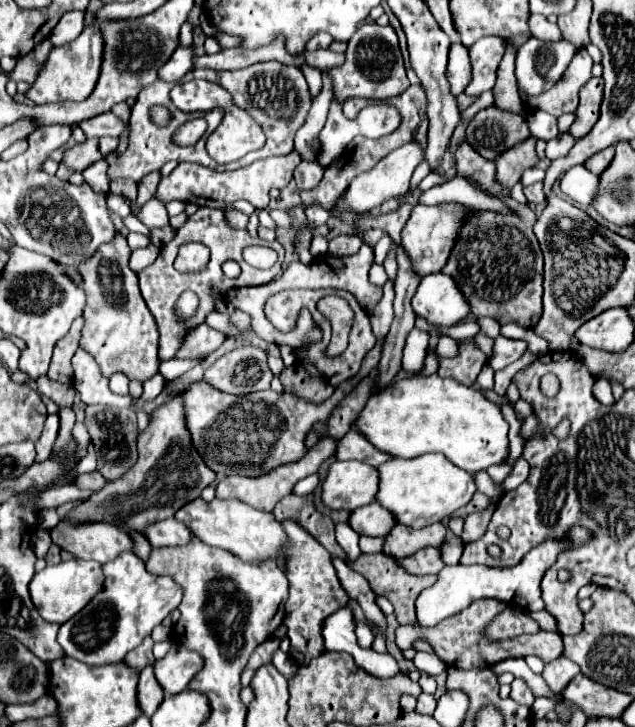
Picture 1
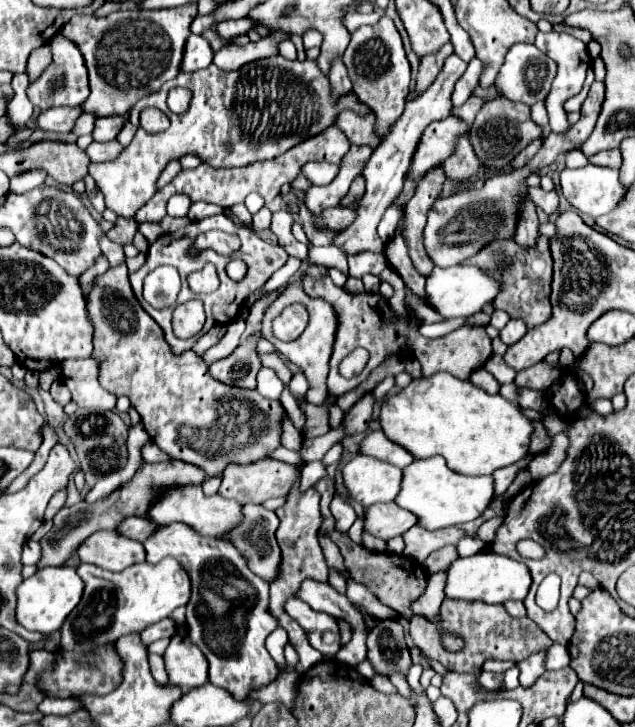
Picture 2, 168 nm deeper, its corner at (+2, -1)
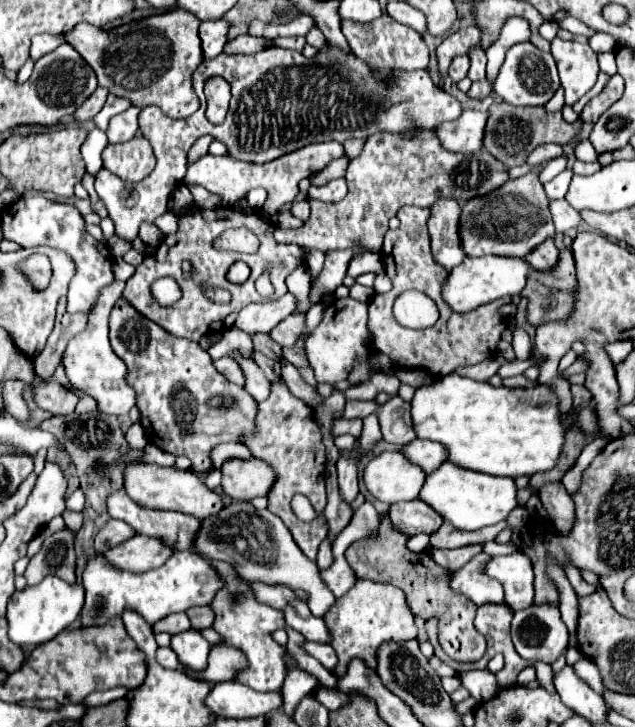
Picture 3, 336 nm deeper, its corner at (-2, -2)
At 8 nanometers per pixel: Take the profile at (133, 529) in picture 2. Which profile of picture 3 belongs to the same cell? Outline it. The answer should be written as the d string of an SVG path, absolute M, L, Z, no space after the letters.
M110 519L94 537L94 549L96 553L102 553L106 547L114 547L120 545L122 541L130 539L132 535L136 535L126 523L120 523L118 519Z

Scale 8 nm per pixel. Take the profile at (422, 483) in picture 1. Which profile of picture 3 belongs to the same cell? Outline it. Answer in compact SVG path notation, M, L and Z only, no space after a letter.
M448 461L444 463L444 467L440 467L440 471L436 471L436 475L428 475L420 491L420 499L440 511L440 515L444 515L444 521L452 523L454 527L460 527L464 531L476 531L504 521L510 511L518 507L516 491L518 489L514 479L484 475Z

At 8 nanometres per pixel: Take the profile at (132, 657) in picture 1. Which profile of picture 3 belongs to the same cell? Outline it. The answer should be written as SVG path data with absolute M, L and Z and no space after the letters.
M172 613L172 615L166 615L164 619L160 619L158 623L154 623L152 627L154 627L154 631L166 631L166 633L174 635L174 633L186 631L190 627L190 621L188 621L186 613Z

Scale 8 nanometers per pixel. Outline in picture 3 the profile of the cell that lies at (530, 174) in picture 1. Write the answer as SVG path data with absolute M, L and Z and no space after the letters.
M572 169L562 171L558 177L554 177L550 183L544 185L546 195L550 199L564 199L564 195L568 191L568 185L570 185L570 179L572 179Z

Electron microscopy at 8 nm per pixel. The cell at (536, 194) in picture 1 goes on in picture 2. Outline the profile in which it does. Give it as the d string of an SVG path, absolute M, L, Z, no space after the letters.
M534 186L534 188L528 188L528 196L530 196L530 200L532 200L538 208L542 208L548 216L556 212L558 194L556 194L554 190L552 190L552 192L546 192L546 190L542 190L540 186Z

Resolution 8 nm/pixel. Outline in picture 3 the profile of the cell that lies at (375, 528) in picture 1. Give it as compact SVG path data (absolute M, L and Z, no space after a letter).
M420 499L408 501L408 503L394 503L388 515L394 527L404 531L408 537L418 535L418 533L432 535L444 523L440 513L436 513L428 503L422 503Z

